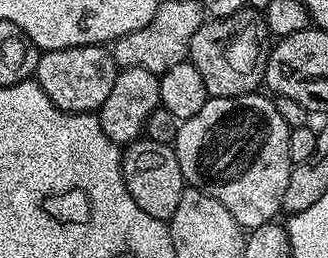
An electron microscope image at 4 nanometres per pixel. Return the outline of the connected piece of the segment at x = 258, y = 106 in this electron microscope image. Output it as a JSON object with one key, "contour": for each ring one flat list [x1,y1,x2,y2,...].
{"contour":[[256,92,236,98,208,97,197,116,182,119,178,126,173,149,188,187,204,190,209,196,221,200,221,204,229,208,229,212,244,228,265,224,276,217,275,213,280,213,293,165,289,156,292,127,281,120,281,112,277,112,274,101,266,93]]}

